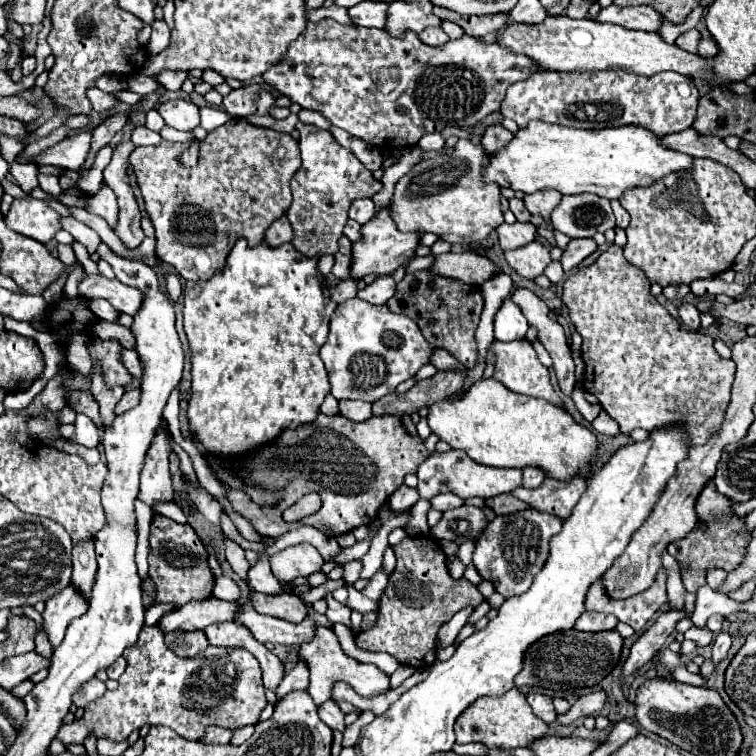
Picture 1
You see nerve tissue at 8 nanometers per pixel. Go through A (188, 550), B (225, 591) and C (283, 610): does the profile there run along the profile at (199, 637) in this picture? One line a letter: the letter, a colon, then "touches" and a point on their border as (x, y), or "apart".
A: apart
B: apart
C: apart

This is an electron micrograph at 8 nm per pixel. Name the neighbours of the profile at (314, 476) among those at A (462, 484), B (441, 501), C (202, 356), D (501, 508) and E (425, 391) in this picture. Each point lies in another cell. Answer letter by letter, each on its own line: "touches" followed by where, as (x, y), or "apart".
A: touches (422, 461)
B: apart
C: touches (256, 485)
D: apart
E: touches (387, 414)

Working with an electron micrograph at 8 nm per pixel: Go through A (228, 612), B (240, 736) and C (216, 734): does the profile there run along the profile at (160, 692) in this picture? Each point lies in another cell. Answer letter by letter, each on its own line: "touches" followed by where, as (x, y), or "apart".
A: touches (160, 628)
B: touches (243, 725)
C: touches (218, 726)

